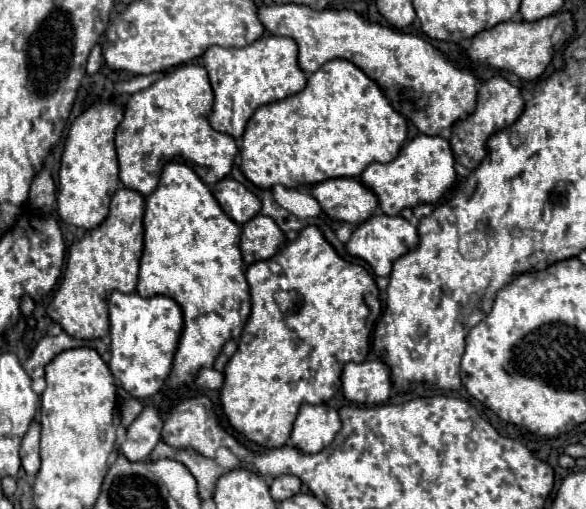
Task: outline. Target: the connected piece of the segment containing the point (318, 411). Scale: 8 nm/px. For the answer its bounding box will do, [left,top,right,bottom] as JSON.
[292,403,340,453]

